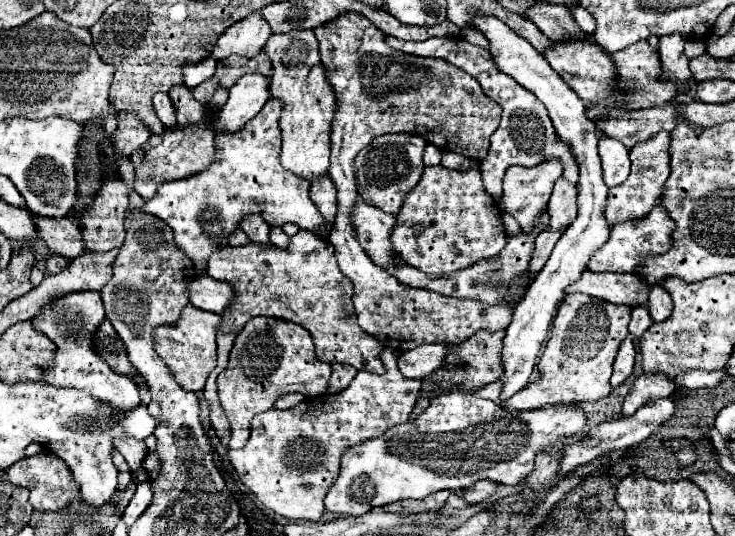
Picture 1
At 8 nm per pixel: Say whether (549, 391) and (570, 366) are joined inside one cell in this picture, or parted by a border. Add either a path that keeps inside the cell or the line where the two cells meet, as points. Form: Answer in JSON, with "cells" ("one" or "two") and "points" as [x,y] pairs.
{"cells":"one","points":[[558,380]]}

